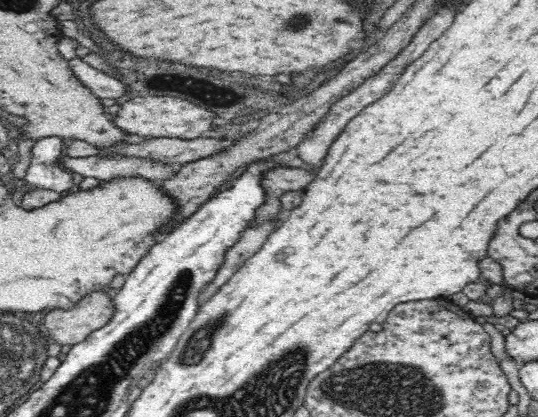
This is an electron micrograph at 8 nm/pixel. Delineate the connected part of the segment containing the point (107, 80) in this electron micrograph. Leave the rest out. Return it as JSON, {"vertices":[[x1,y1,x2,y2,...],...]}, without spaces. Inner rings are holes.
{"vertices":[[79,56,68,61,69,68,77,76,79,83,91,90,93,95,101,99,119,99,125,95,125,84,116,77,109,76,99,69,83,63]]}

